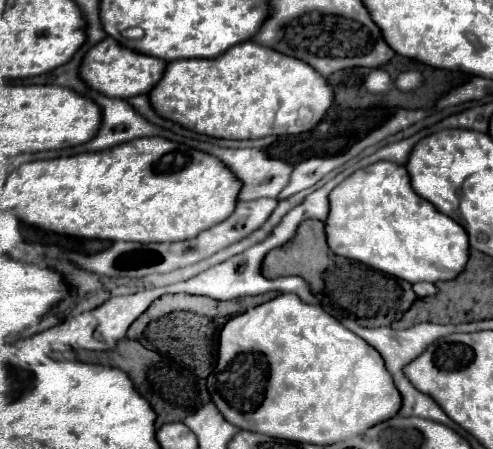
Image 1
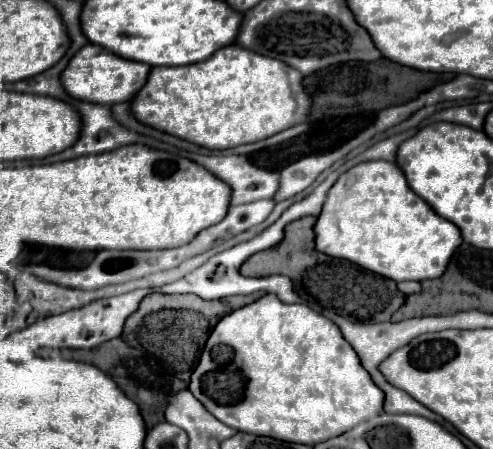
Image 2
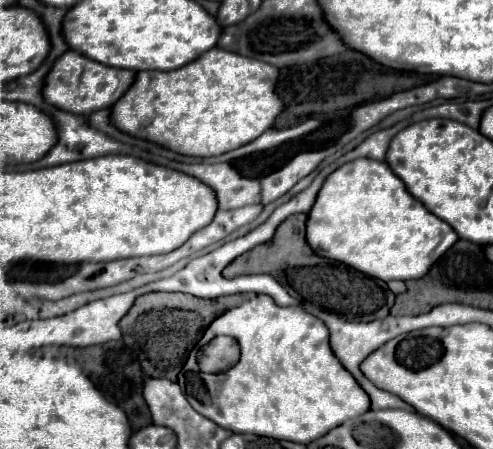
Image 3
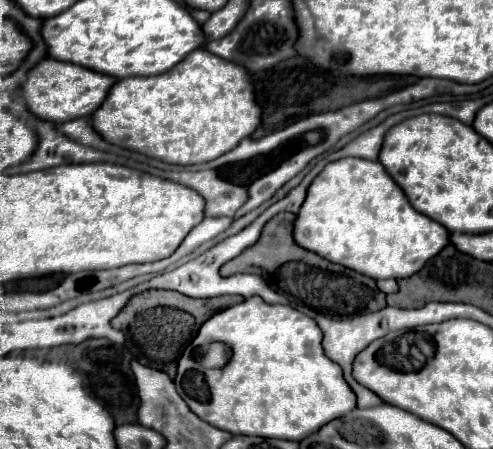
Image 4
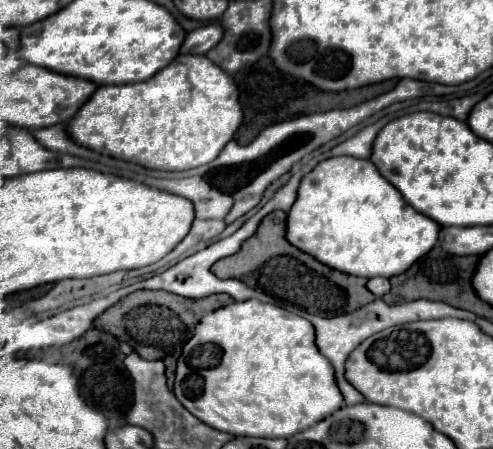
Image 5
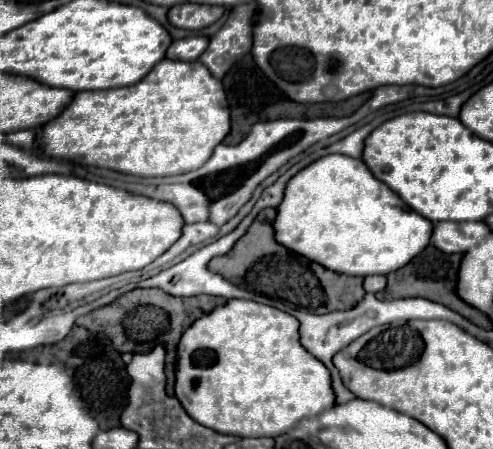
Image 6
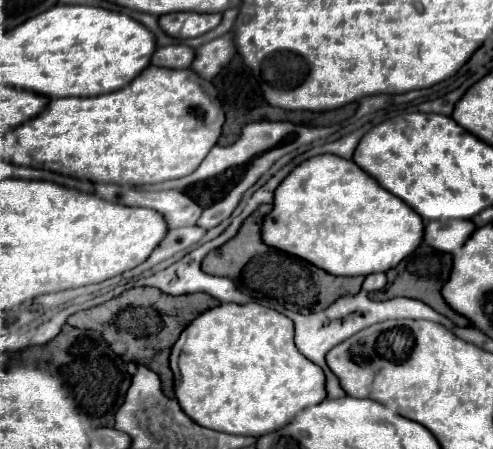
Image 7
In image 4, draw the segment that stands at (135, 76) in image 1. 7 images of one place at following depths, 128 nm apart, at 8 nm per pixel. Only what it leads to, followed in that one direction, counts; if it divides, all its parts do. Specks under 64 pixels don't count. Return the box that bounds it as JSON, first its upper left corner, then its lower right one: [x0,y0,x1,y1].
[20,58,118,124]

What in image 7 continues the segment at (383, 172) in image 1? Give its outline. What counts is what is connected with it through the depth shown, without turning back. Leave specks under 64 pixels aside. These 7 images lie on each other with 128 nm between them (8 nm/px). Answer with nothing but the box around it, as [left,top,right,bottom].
[262,154,424,276]

